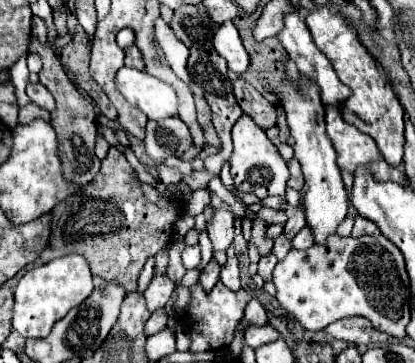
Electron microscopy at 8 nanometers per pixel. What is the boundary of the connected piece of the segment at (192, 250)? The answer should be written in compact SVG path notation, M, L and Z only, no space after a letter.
M195 245L195 247L187 247L187 249L183 251L183 265L185 265L185 269L187 269L187 271L189 271L189 269L195 269L199 263L201 263L199 245Z

